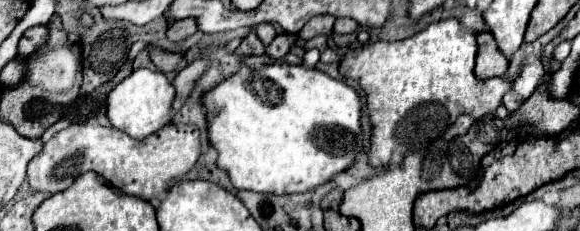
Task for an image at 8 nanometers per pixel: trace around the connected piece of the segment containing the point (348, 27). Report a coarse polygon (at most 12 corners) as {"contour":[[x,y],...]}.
{"contour":[[337,19],[335,33],[353,33],[359,25],[353,19]]}

